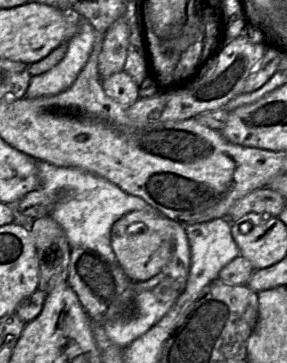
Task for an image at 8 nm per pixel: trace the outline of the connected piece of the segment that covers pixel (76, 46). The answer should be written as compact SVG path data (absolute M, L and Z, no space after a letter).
M81 20L77 33L68 42L65 57L46 73L32 77L24 97L37 99L54 96L67 90L84 68L96 36L93 27Z

